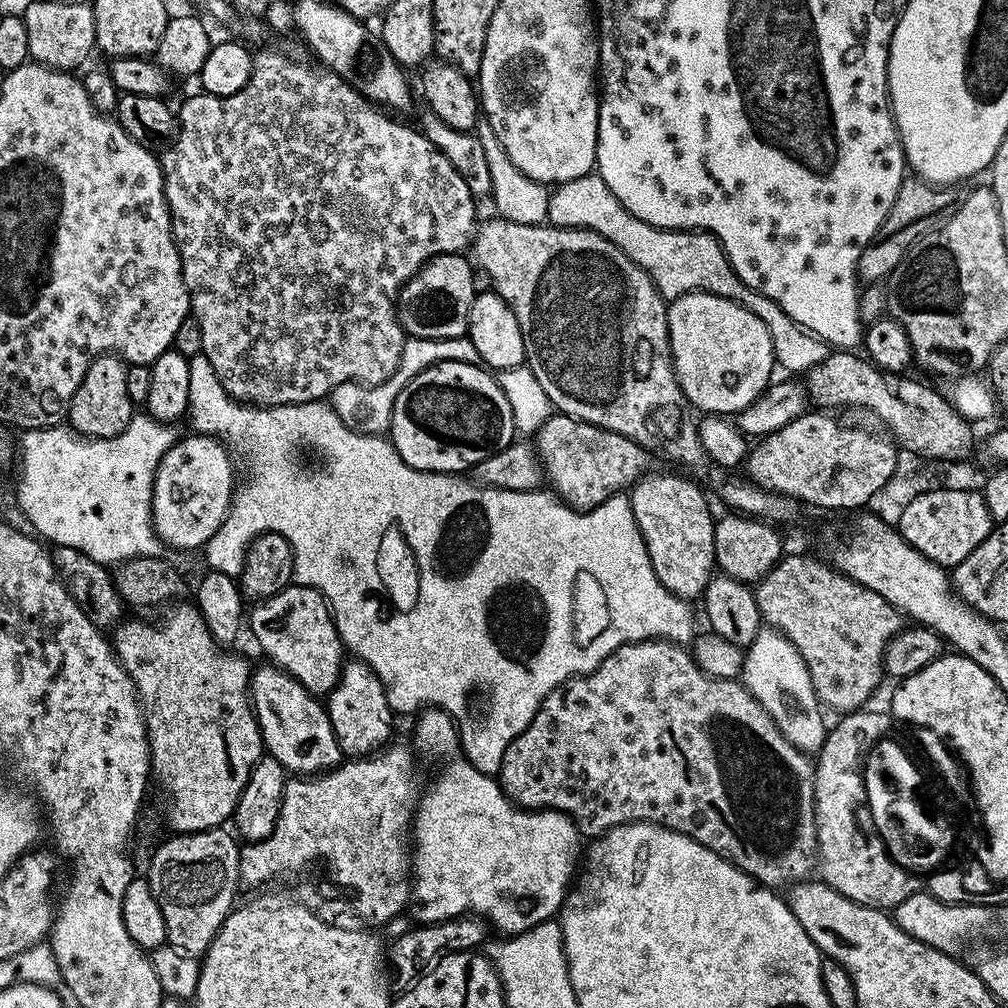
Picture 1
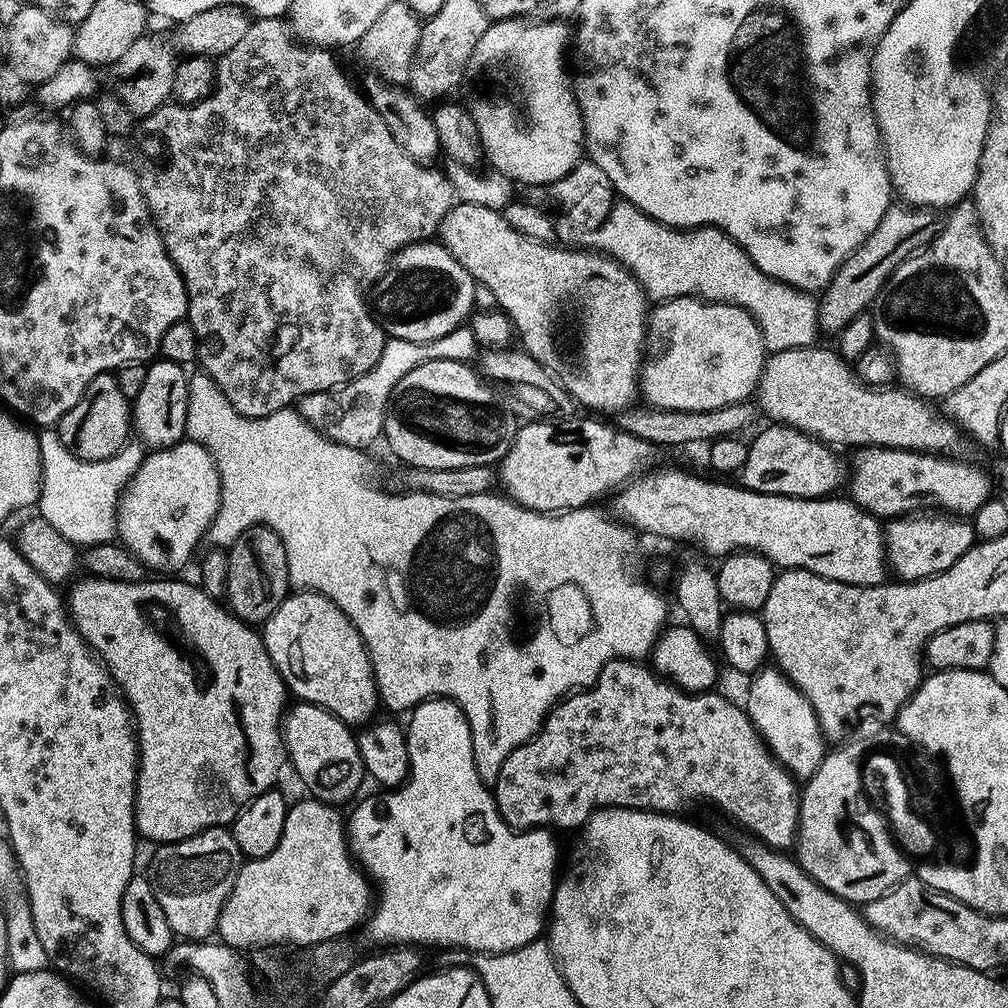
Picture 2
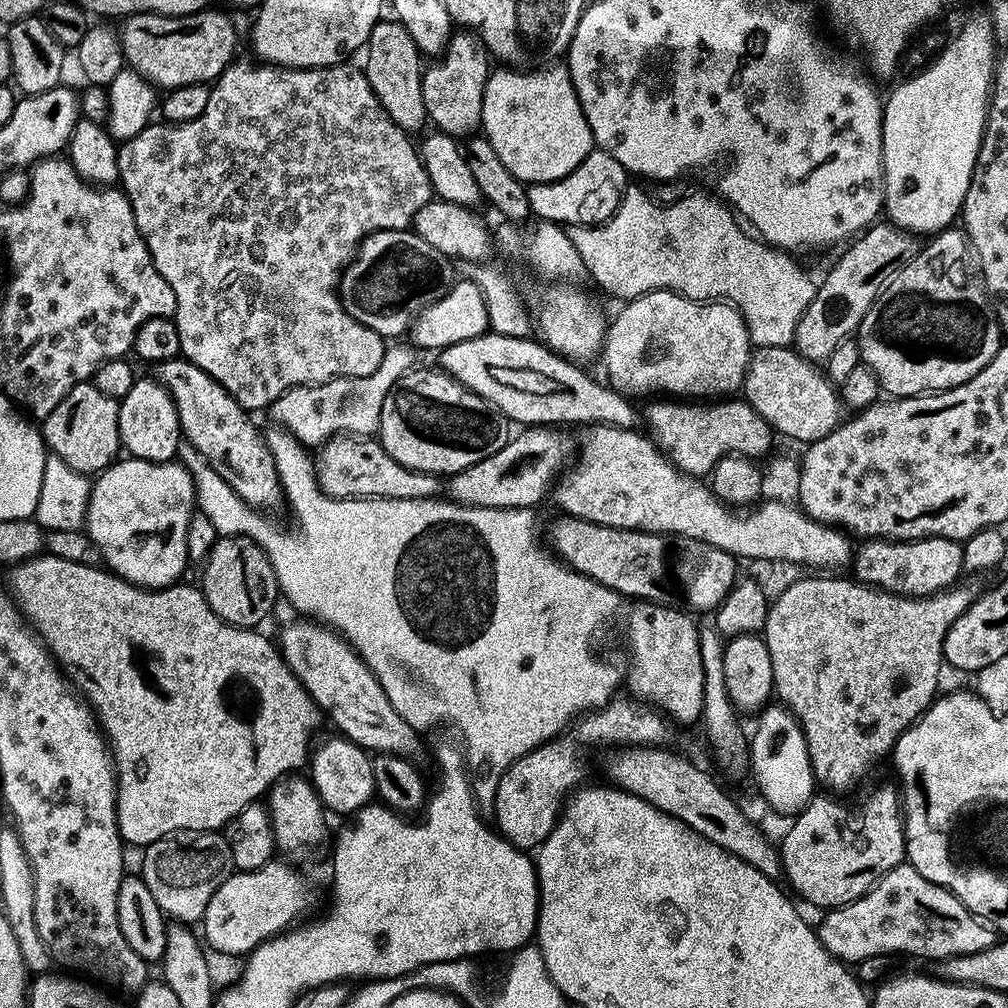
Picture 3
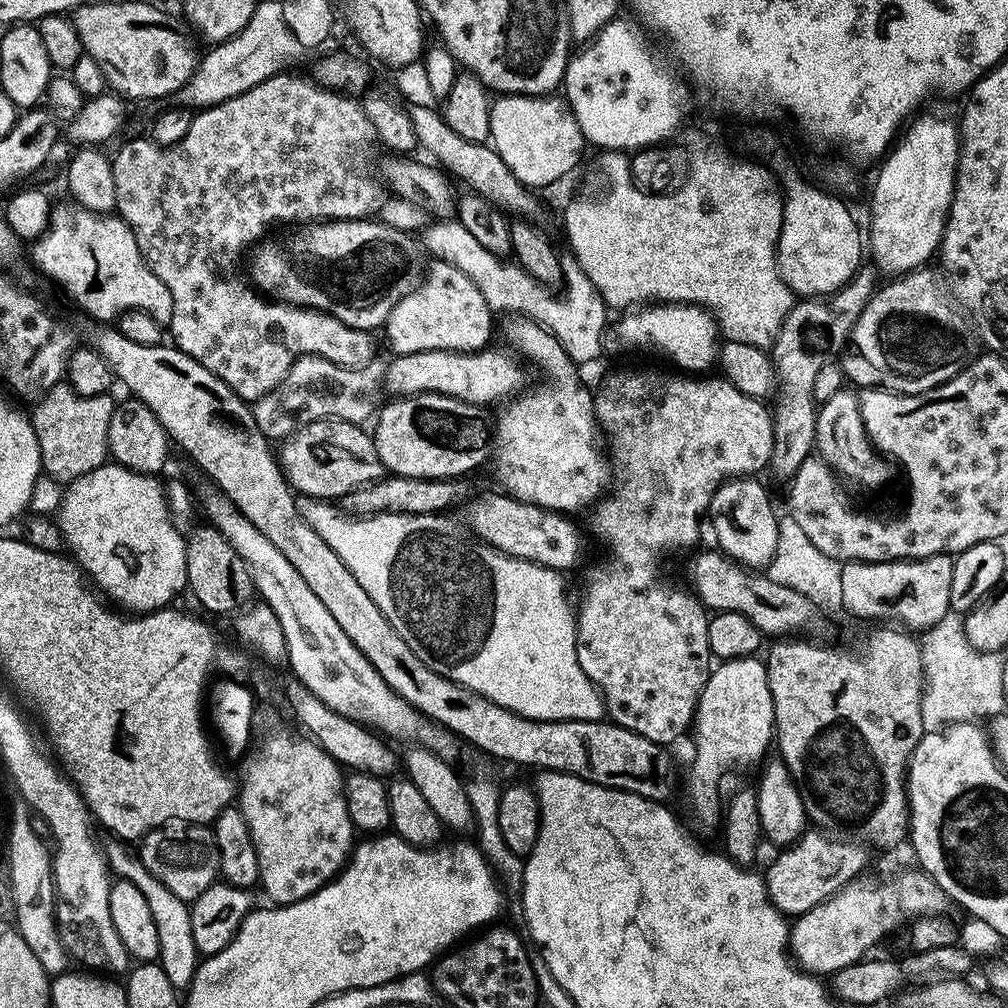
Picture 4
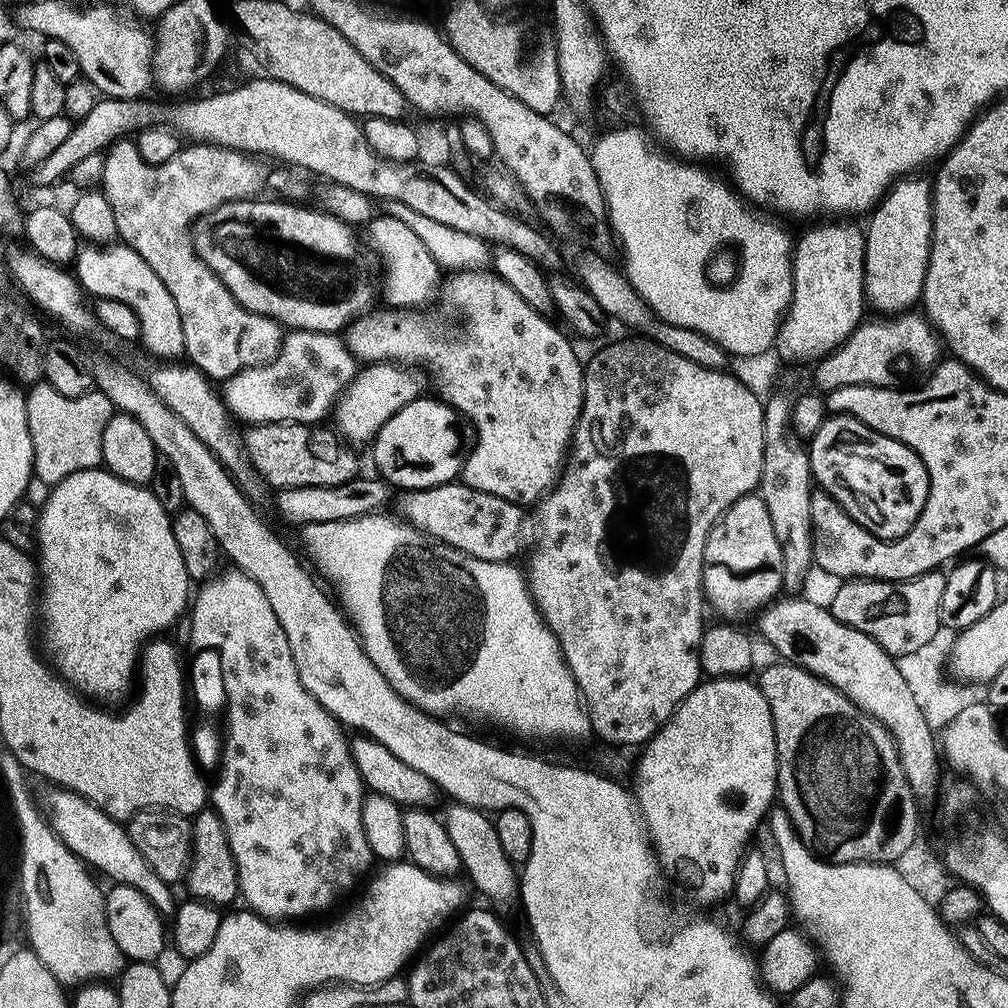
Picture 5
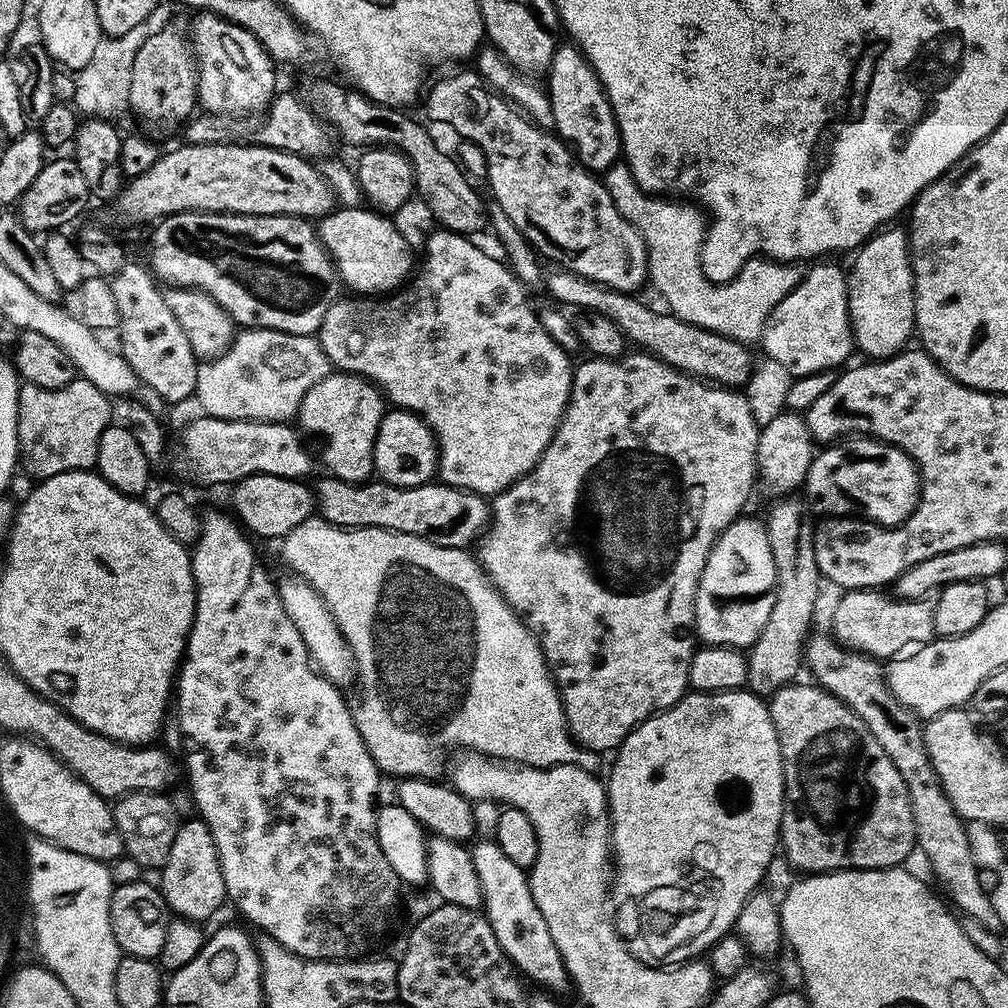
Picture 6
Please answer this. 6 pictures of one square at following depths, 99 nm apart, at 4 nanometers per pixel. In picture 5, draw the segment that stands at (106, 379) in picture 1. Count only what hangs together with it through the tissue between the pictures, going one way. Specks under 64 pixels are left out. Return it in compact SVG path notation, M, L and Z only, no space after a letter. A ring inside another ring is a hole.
M37 382L26 392L26 422L30 430L32 443L32 470L35 476L42 478L49 486L62 482L62 478L70 478L70 474L78 474L78 470L90 470L102 464L102 430L106 430L106 422L114 414L110 398L99 390L91 390L78 398L66 398L58 394L45 382Z

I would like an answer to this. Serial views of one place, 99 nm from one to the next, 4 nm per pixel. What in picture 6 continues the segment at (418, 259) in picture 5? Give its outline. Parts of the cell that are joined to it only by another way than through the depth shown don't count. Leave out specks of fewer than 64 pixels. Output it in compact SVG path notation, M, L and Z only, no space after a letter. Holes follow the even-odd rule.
M367 207L341 208L341 212L333 210L319 221L318 235L336 265L343 287L352 288L348 290L356 294L387 294L401 287L413 267L404 233L397 230L387 215Z

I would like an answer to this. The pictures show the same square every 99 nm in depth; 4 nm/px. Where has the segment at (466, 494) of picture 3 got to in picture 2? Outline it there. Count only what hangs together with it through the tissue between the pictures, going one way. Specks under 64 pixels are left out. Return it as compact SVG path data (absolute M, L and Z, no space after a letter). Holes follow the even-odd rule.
M536 418L533 424L517 427L508 452L498 461L498 484L500 482L504 487L503 495L512 503L529 508L531 512L555 514L570 512L574 508L587 508L596 502L592 500L615 493L628 481L643 477L645 472L655 469L661 463L661 449L657 445L619 427L610 428L600 420L552 419L556 418Z

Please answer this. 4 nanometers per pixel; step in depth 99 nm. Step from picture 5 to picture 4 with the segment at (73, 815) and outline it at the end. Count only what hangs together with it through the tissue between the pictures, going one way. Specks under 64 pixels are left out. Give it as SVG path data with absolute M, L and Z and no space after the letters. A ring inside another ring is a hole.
M112 843L116 844L107 845L106 848L111 875L122 880L129 880L146 898L146 903L150 906L151 917L154 918L155 929L158 930L158 962L162 970L166 970L166 978L170 978L170 982L177 990L187 990L192 985L196 967L202 959L198 946L194 944L189 901L178 898L178 894L166 890L166 886L162 886L162 882L158 882L158 878L154 878L154 874L146 870L139 855L133 849L132 852L128 849L131 847L127 843Z

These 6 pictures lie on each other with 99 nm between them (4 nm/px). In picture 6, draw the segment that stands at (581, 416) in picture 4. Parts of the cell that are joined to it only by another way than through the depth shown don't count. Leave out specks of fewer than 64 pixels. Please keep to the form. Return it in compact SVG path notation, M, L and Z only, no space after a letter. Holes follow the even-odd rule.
M433 231L422 245L424 261L421 262L420 269L418 269L418 264L415 271L411 273L407 283L387 294L377 295L375 298L368 294L352 294L349 295L349 300L347 298L335 300L322 318L318 339L333 369L350 372L354 376L370 381L380 389L389 405L414 413L428 425L428 429L436 438L438 453L436 471L439 483L491 498L497 492L509 488L515 480L521 480L540 461L540 455L544 453L546 446L552 440L552 435L556 433L564 408L568 404L574 364L570 356L554 342L554 339L550 338L550 334L540 325L537 309L532 309L528 305L528 298L524 294L526 293L525 286L516 279L515 273L508 264L500 258L495 260L490 253L483 252L478 245L472 243L476 242L456 232Z

